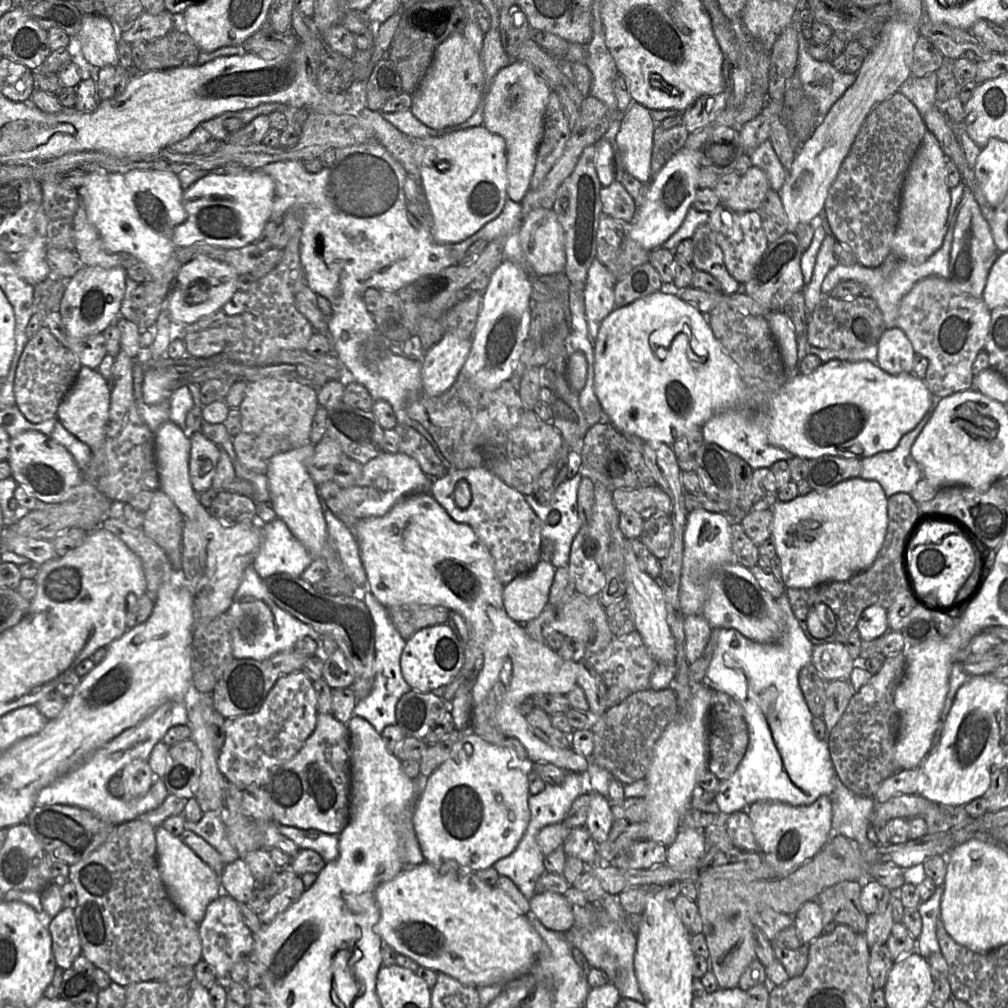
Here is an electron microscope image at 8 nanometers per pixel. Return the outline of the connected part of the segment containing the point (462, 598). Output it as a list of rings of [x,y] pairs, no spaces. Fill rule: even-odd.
[[[423,492],[403,498],[384,516],[360,519],[355,537],[362,565],[378,602],[388,610],[402,606],[443,606],[459,613],[469,626],[462,671],[480,672],[484,644],[492,632],[487,609],[504,608],[505,585],[497,578],[492,556],[474,530],[467,524],[454,521],[430,492]]]

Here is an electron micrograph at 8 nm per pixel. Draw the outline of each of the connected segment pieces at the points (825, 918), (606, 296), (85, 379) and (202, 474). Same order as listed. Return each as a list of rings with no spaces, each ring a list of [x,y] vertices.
[[[843,881],[824,889],[815,900],[822,910],[823,934],[830,934],[839,925],[847,925],[865,934],[869,916],[860,904],[862,885]]]
[[[596,258],[588,269],[584,287],[585,315],[594,353],[594,342],[603,319],[613,310],[617,279]]]
[[[81,366],[76,381],[58,406],[56,417],[63,427],[87,444],[93,456],[93,469],[104,460],[104,440],[109,416],[110,391],[107,380],[97,371]]]
[[[201,432],[190,434],[189,476],[194,491],[201,494],[212,487],[220,449]]]

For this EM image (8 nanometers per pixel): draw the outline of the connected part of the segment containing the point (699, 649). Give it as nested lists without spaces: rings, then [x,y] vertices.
[[[701,615],[684,618],[685,654],[689,665],[693,664],[705,650],[710,639],[712,626]]]

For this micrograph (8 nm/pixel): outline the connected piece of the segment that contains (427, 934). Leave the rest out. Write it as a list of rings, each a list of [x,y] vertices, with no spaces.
[[[454,861],[441,867],[423,863],[405,867],[396,877],[380,884],[375,890],[380,914],[375,932],[398,954],[411,958],[421,967],[447,974],[464,985],[506,985],[529,974],[544,944],[539,933],[503,890],[485,884],[472,870],[460,867],[457,873],[457,867],[460,866]]]

